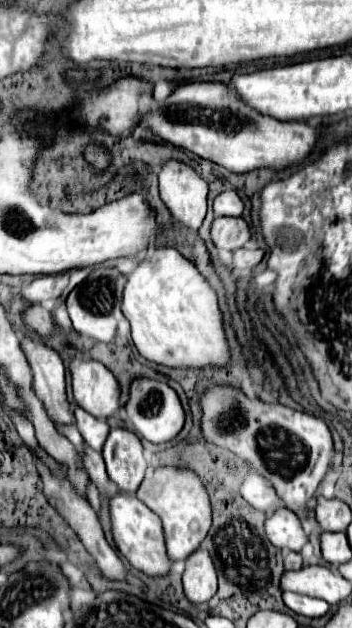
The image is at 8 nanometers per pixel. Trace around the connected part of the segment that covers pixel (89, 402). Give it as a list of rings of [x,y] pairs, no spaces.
[[[69,350],[69,362],[75,402],[97,418],[115,416],[121,396],[121,386],[115,376],[95,360],[85,362],[79,350]]]

